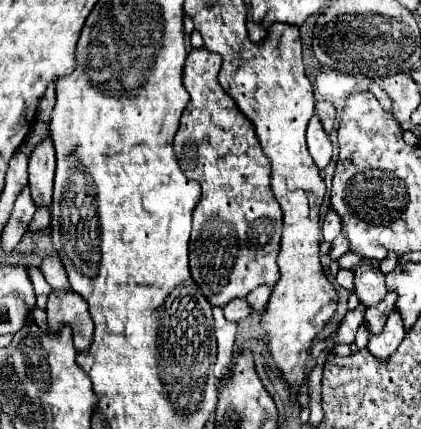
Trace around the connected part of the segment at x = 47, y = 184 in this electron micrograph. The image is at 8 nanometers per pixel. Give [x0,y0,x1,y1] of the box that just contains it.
[29,139,55,207]

